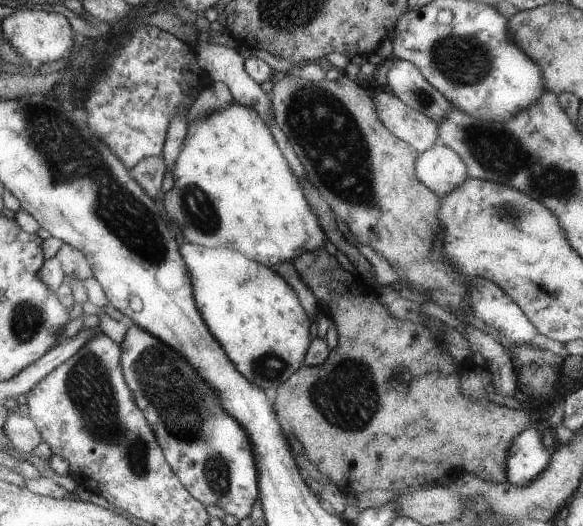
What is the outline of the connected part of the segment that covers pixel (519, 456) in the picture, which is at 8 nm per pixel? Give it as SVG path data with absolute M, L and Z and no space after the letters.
M536 427L524 431L510 445L508 481L520 487L530 485L548 469L552 453L554 451L551 447L544 447L541 432Z

